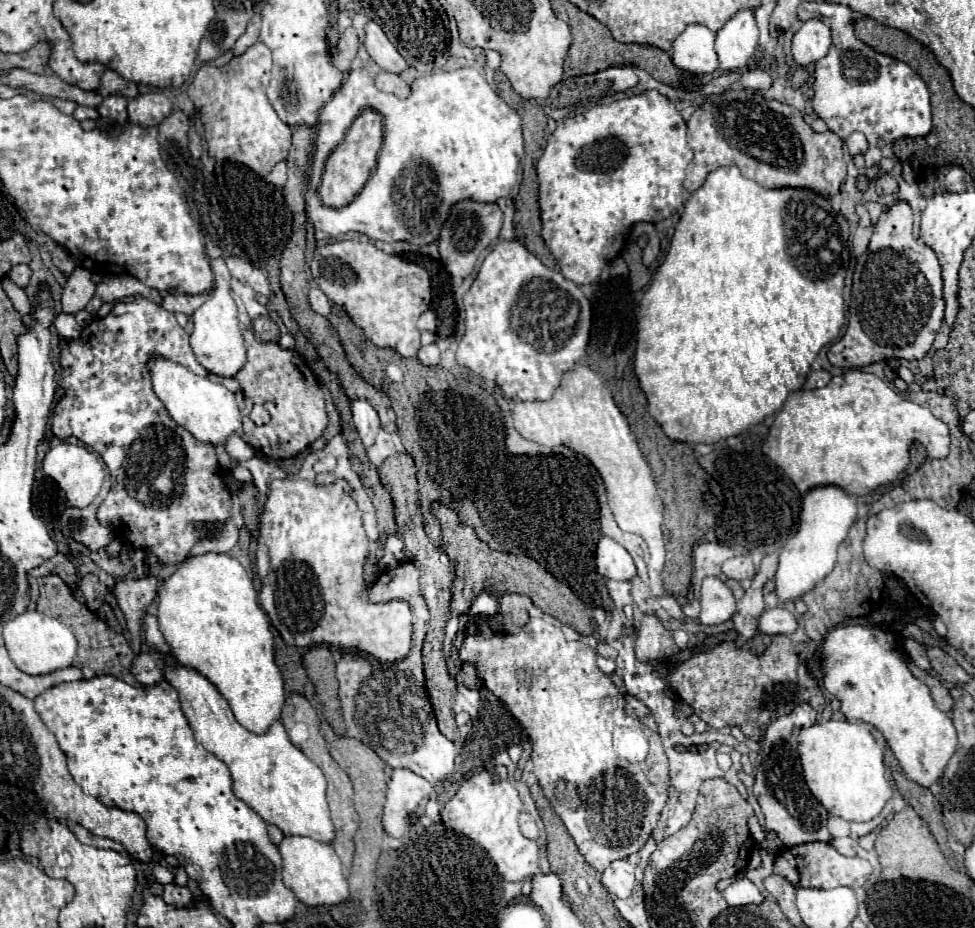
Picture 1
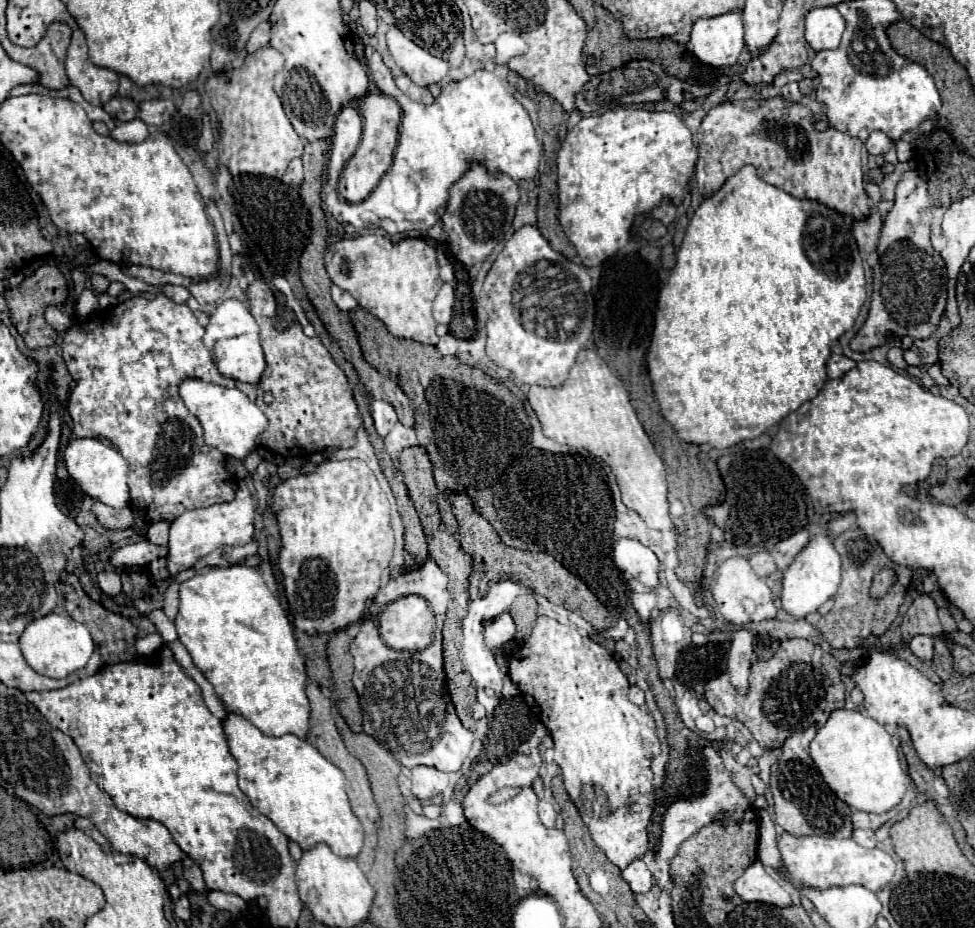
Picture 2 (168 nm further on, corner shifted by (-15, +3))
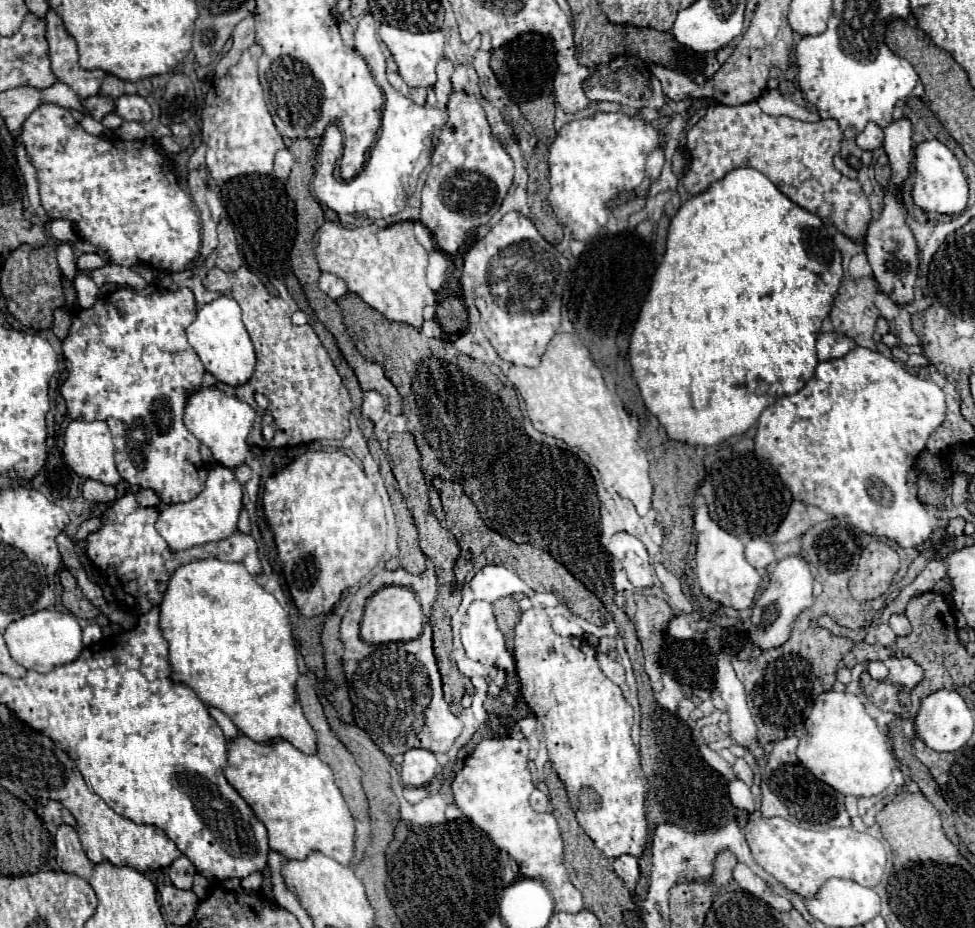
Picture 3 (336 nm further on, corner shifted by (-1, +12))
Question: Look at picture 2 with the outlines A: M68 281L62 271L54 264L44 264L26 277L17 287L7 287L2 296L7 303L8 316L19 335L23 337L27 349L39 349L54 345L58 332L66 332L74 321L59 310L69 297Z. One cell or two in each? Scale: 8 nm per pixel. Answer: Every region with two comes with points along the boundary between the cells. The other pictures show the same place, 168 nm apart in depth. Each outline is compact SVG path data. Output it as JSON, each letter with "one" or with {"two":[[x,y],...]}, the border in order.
{"A":{"two":[[59,306],[49,304],[43,312],[43,318],[57,332]]}}

